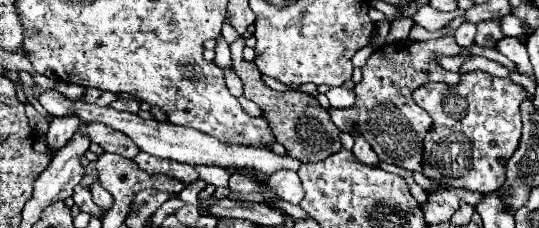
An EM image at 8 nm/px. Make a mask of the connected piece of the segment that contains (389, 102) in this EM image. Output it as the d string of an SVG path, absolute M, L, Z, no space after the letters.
M444 36L438 40L426 40L426 42L412 42L412 40L404 40L398 44L386 44L376 48L376 52L368 58L368 64L362 68L362 82L356 84L354 94L356 94L356 102L350 108L344 110L336 110L330 108L330 116L332 122L342 130L342 132L352 132L358 130L358 134L362 134L366 138L366 142L372 146L372 150L378 154L378 158L386 164L394 164L412 172L422 172L422 152L424 152L424 134L432 128L432 118L426 110L422 110L414 100L412 100L412 92L418 86L424 86L426 82L443 82L448 85L455 85L460 82L460 74L448 72L444 70L436 60L434 54L442 52L446 56L456 56L460 50L460 46L454 42L454 36Z

